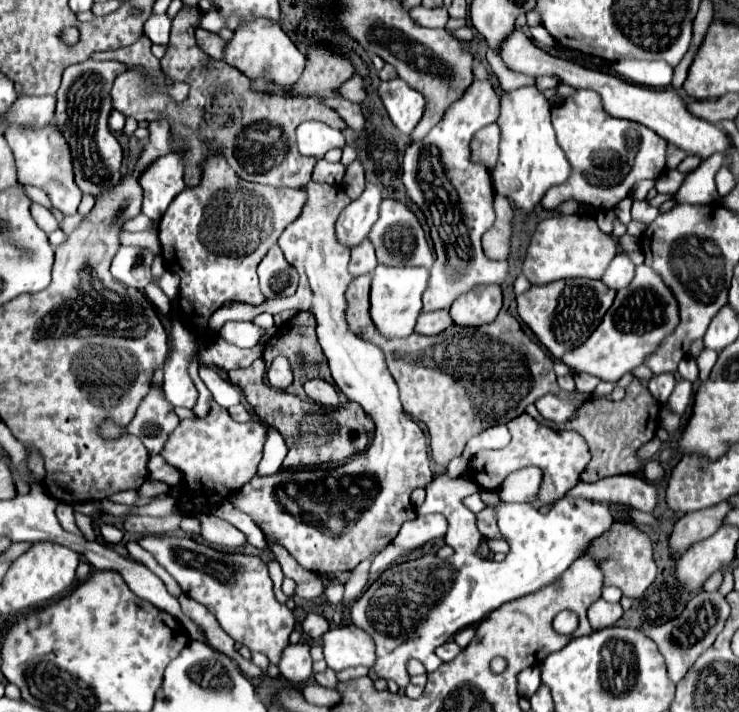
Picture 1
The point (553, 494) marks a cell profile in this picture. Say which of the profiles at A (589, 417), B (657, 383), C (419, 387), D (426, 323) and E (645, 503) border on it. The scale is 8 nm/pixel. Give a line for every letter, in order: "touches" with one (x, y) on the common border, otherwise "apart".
A: touches (586, 444)
B: apart
C: touches (516, 416)
D: apart
E: touches (574, 485)

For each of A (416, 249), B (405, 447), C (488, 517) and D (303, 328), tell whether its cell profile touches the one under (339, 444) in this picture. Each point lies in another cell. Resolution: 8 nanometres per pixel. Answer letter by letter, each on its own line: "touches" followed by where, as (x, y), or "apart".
A: apart
B: touches (350, 455)
C: apart
D: touches (294, 394)

